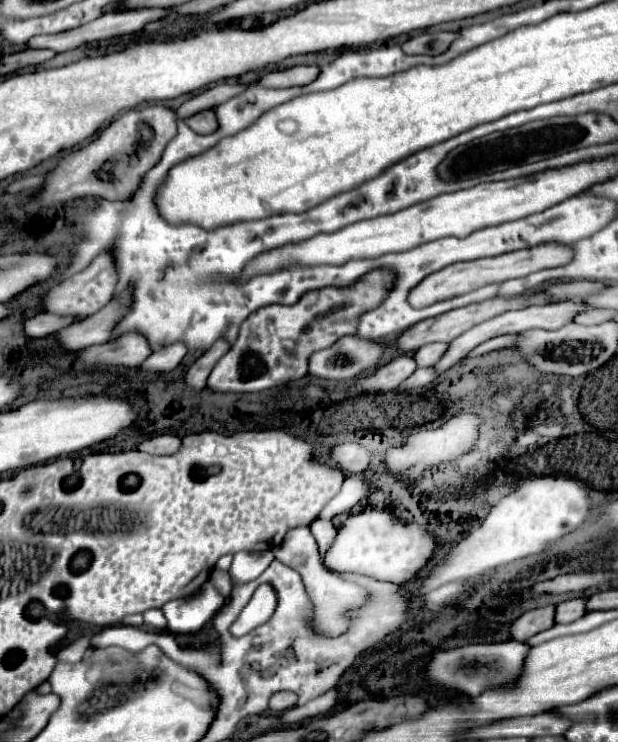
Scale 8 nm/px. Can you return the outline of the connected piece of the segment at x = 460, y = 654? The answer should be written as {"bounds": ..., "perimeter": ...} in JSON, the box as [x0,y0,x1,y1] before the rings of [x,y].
{"bounds":[427,641,529,697],"perimeter":[[[505,641],[505,643],[491,643],[491,645],[467,645],[467,647],[449,649],[449,651],[435,651],[433,661],[429,663],[427,675],[437,685],[453,687],[457,691],[463,691],[469,697],[477,697],[487,687],[507,685],[513,679],[517,679],[527,651],[529,651],[529,645],[525,645],[521,641]]]}

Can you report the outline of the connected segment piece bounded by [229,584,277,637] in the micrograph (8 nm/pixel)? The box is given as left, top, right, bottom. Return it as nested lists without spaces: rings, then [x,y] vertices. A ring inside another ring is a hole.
[[[260,585],[251,597],[249,605],[241,611],[239,619],[231,625],[231,635],[245,635],[251,629],[259,627],[261,623],[265,623],[269,619],[269,613],[275,611],[277,598],[274,589],[268,585]]]

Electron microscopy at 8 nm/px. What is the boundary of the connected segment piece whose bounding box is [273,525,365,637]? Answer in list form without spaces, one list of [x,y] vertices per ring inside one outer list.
[[[307,525],[289,529],[285,539],[283,539],[283,543],[273,547],[273,553],[275,559],[301,573],[305,591],[307,591],[309,601],[313,605],[313,619],[311,619],[313,629],[317,629],[319,633],[329,635],[329,637],[343,635],[349,629],[349,619],[345,617],[345,613],[351,611],[351,609],[357,609],[359,605],[363,605],[365,589],[355,585],[355,583],[343,581],[343,579],[335,577],[333,573],[325,571],[325,567],[319,561],[317,541],[315,541],[315,537],[313,537],[313,533],[311,533],[311,529]]]

